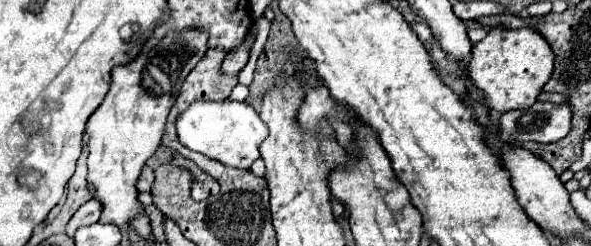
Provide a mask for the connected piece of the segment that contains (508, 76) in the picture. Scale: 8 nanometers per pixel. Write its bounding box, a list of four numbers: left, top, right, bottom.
[470,29,554,113]

